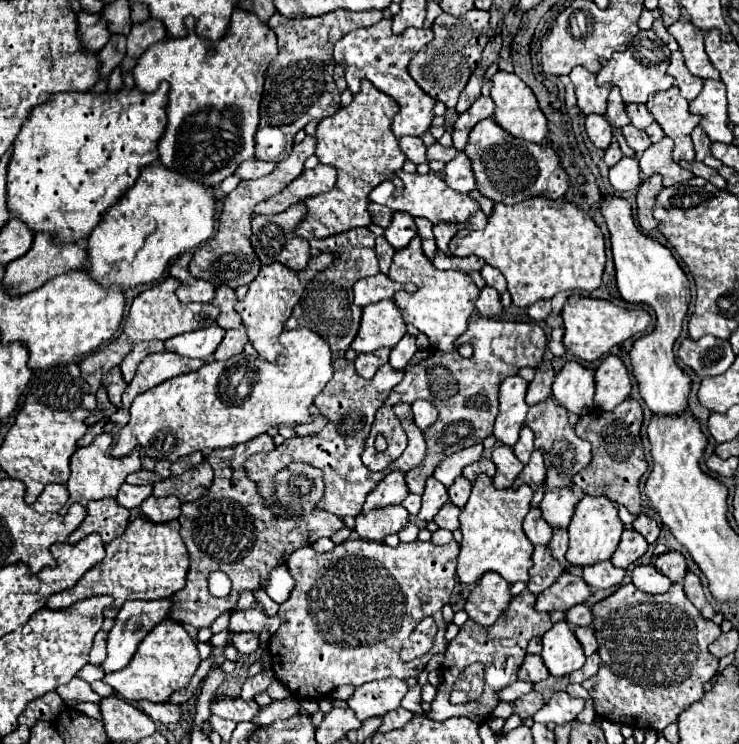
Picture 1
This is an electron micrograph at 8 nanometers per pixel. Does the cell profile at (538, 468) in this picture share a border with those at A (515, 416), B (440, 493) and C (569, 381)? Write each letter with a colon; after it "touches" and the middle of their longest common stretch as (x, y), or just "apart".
A: apart
B: apart
C: apart

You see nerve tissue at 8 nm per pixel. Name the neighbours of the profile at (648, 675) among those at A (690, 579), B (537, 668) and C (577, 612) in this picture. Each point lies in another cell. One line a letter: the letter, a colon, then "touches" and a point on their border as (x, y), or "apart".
A: touches (693, 604)
B: apart
C: touches (593, 617)

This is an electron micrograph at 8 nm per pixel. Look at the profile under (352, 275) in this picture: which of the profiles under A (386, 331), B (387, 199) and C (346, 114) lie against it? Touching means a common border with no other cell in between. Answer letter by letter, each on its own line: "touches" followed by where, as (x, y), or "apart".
A: touches (358, 328)
B: apart
C: touches (343, 232)

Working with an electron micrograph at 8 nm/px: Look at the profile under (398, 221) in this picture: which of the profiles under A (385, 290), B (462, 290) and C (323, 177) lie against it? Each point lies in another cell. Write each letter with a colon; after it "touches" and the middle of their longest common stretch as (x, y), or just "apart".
A: apart
B: touches (407, 244)
C: apart

